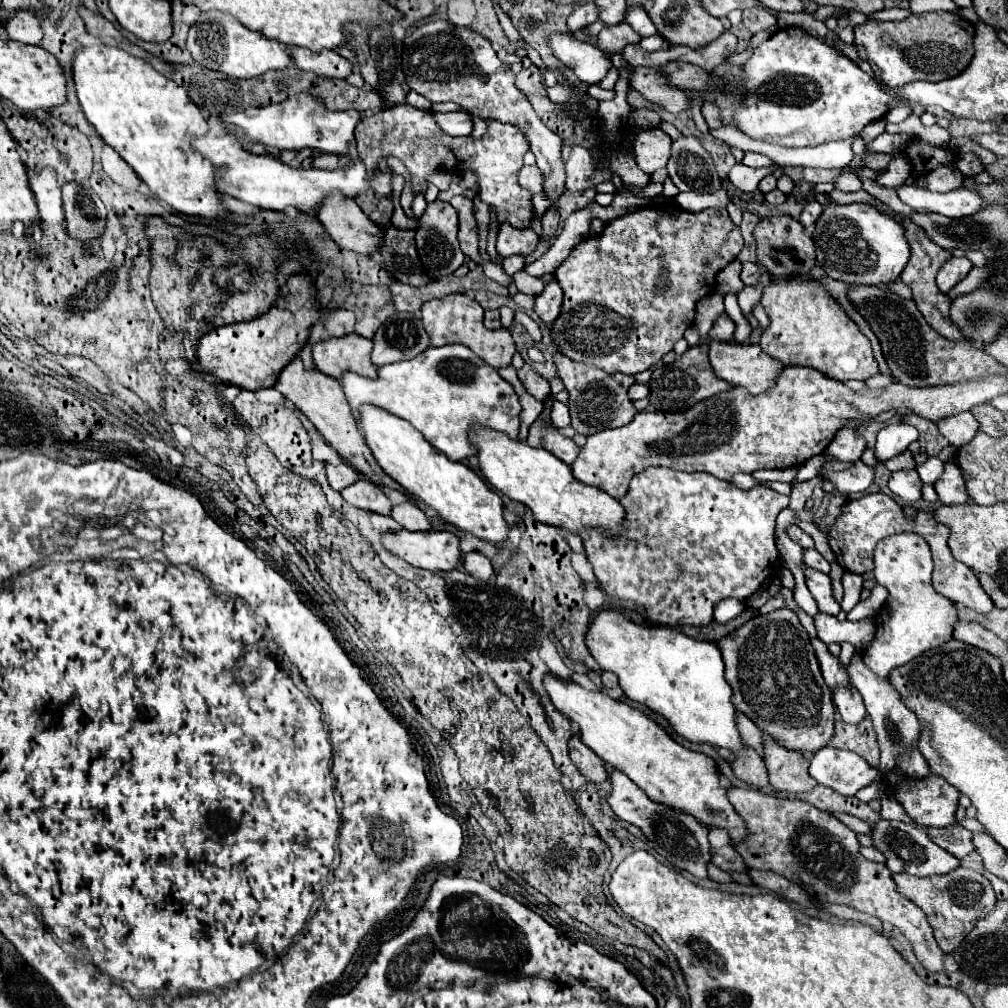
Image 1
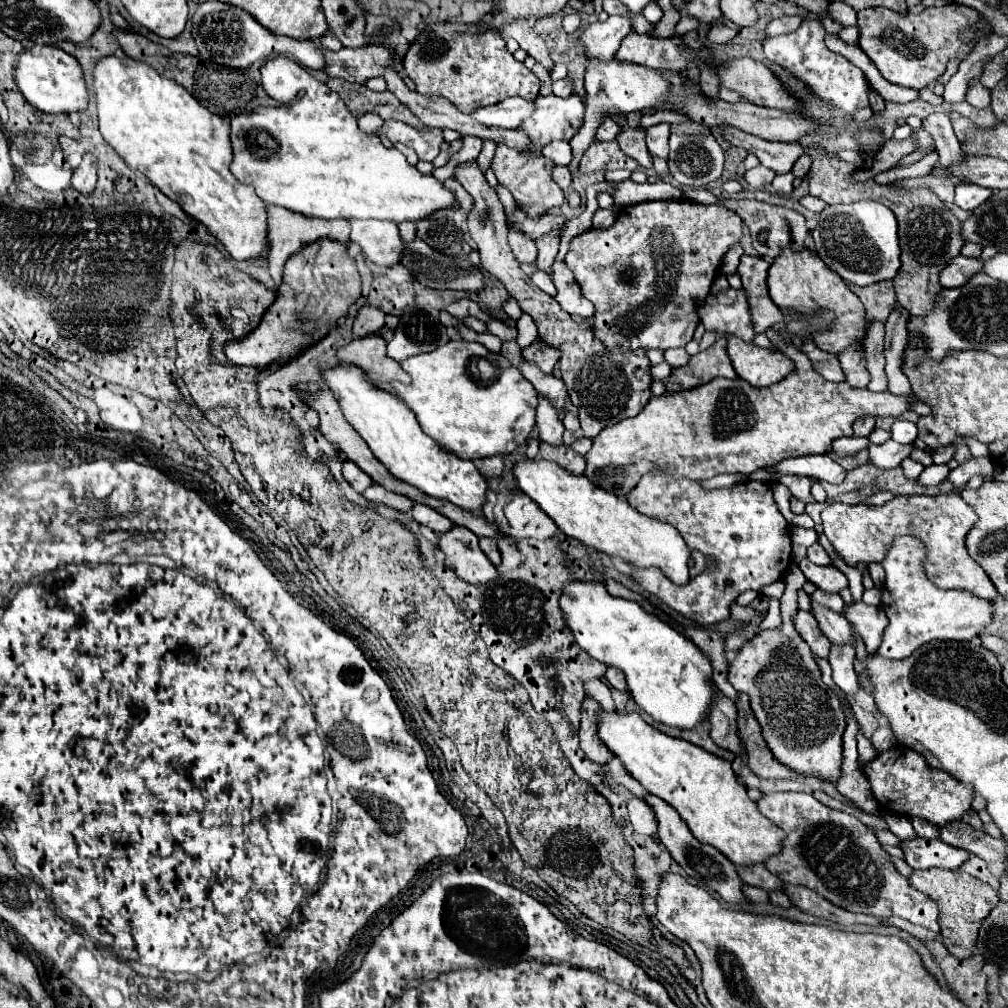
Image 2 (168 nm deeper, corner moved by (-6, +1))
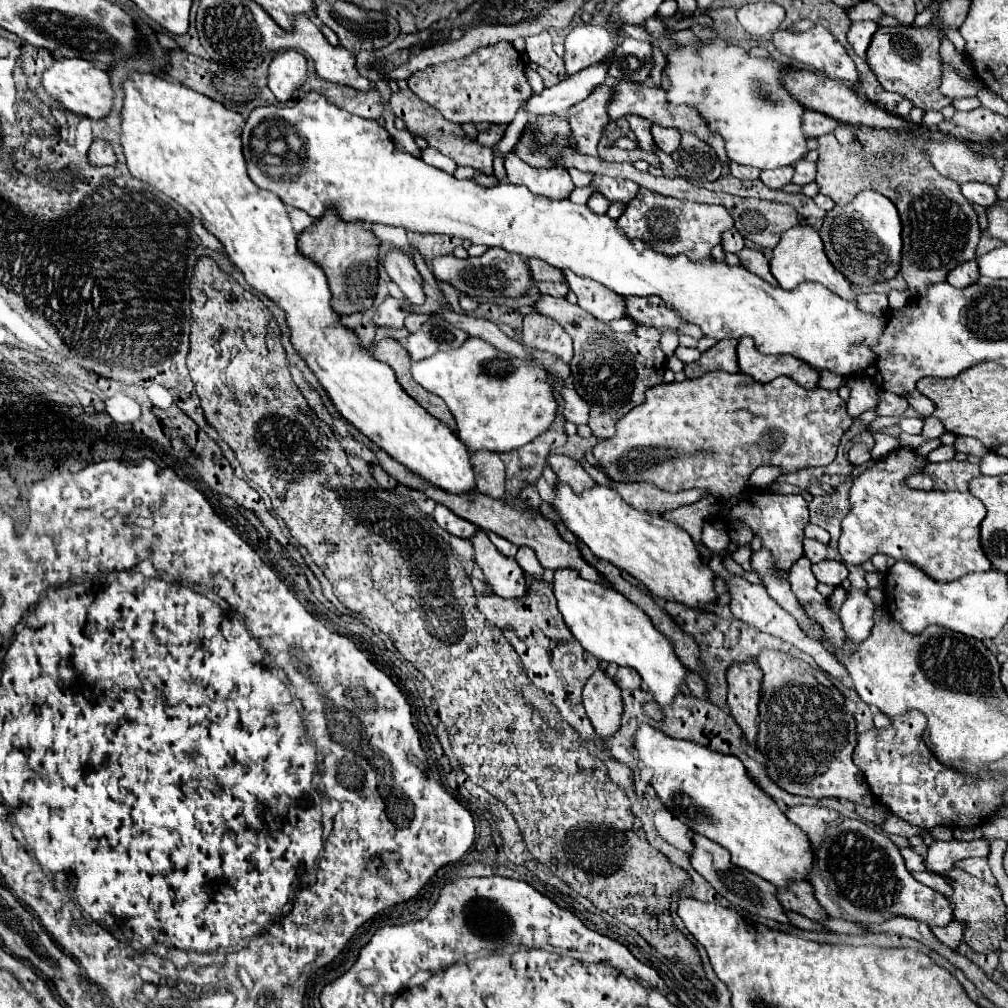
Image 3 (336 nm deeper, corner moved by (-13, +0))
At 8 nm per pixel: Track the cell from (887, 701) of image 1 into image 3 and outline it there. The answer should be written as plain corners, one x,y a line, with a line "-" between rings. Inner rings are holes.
801,556
793,566
791,566
791,570
789,570
789,584
791,584
791,590
793,590
793,594
805,604
805,606
809,606
809,604
823,604
823,606
827,606
829,602
827,602
827,598
825,596
821,596
819,592
817,592
817,578
813,576
813,572
811,572
811,562
809,562
809,558
805,558
805,556

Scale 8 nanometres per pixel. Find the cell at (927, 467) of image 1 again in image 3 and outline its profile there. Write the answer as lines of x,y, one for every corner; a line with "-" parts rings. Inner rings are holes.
959,436
959,438
955,440
953,448
955,448
957,452
973,454
973,456
983,456
983,454
987,452
979,440
975,440
975,438
963,438
963,436

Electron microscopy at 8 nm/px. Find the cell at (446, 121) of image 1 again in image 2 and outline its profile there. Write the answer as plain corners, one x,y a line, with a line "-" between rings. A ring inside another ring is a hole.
510,97
500,105
482,107
470,117
486,127
504,127
504,129
518,129
526,117
534,111
534,101
526,101
522,97

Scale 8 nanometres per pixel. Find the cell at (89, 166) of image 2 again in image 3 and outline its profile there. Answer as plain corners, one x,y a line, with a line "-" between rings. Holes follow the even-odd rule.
93,140
91,148
89,148
89,162
93,166
115,166
117,158
113,154
113,148
107,142

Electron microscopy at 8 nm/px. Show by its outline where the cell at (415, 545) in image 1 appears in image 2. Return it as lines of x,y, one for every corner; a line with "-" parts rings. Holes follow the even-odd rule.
454,527
448,533
440,535
440,551
446,555
446,561
456,565
456,575
468,583
490,583
498,577
498,569
492,565
492,561
482,553
478,545
478,537
466,529
466,527

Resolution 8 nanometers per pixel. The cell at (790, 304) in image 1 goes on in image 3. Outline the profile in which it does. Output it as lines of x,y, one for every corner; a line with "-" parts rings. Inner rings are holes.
797,224
797,226
789,228
785,234
781,234
781,242
773,250
771,274
777,278
777,282
779,282
779,286
783,290
793,290
801,282
819,282
825,288
829,288
833,294
841,296
843,300
849,300
849,302
857,300
857,294
851,288
851,282
833,268
829,258
825,258
825,252
823,252
823,246
821,246
821,238
819,238
817,230
811,228
811,226

